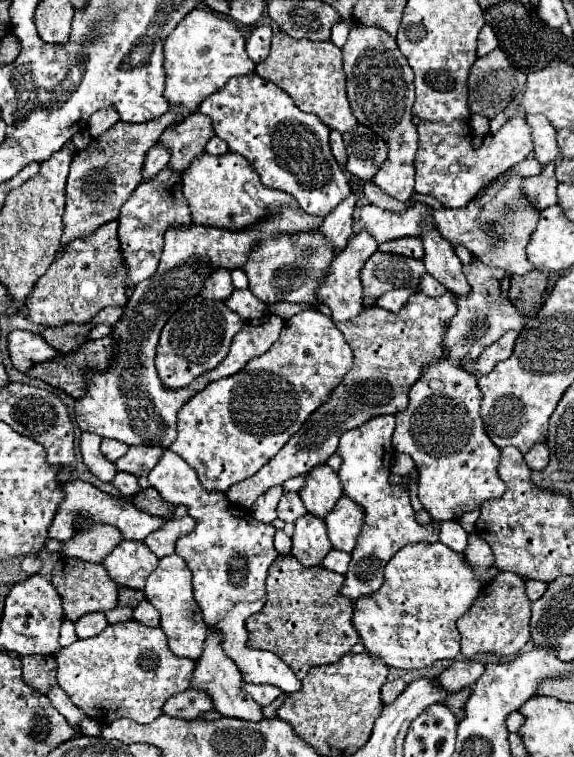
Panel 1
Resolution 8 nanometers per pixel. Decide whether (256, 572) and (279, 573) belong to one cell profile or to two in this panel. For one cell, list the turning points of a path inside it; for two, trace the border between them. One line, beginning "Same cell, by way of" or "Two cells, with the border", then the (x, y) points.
Two cells, with the border (279, 555), (270, 566), (265, 581), (266, 603), (260, 612), (250, 616), (245, 623), (249, 647), (254, 650), (267, 650), (274, 653)

